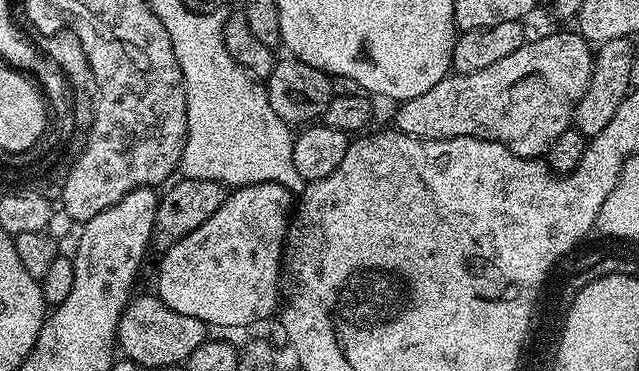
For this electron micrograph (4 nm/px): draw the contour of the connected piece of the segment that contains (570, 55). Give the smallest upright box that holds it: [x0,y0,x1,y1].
[394,30,594,157]

